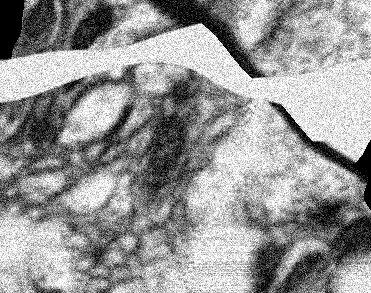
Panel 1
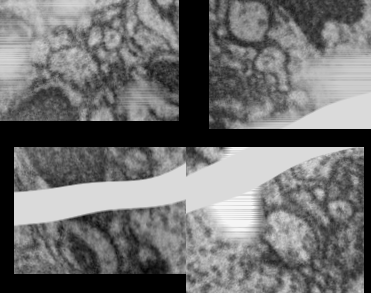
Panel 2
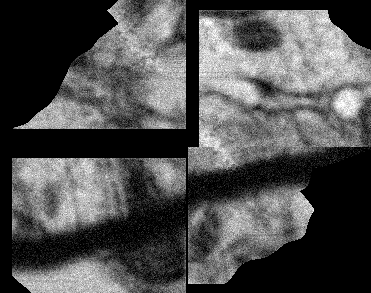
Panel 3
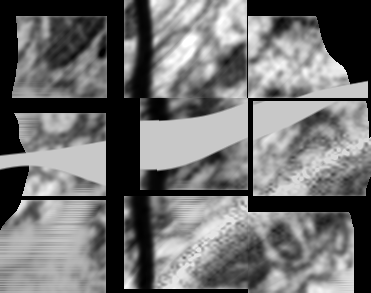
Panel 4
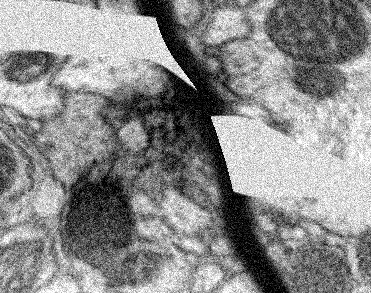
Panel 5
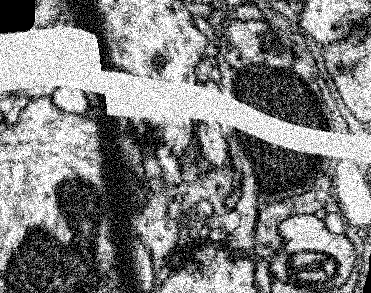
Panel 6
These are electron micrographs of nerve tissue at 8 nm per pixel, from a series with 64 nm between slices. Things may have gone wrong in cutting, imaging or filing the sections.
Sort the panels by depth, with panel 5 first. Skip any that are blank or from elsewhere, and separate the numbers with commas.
5, 3, 4, 6, 2, 1

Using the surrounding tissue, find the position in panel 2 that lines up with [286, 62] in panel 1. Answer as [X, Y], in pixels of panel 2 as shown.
[242, 269]

